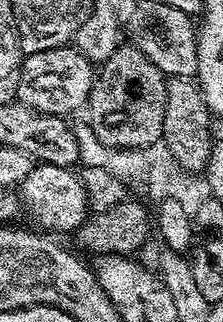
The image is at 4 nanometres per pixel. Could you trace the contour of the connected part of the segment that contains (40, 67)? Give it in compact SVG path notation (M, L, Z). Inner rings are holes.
M74 46L63 48L51 48L42 50L38 54L25 56L24 64L20 67L20 81L16 91L16 100L21 104L30 106L36 112L41 112L44 116L71 117L71 112L76 112L85 107L88 103L88 95L92 89L92 83L96 80L97 69L93 61L87 60L81 52Z

